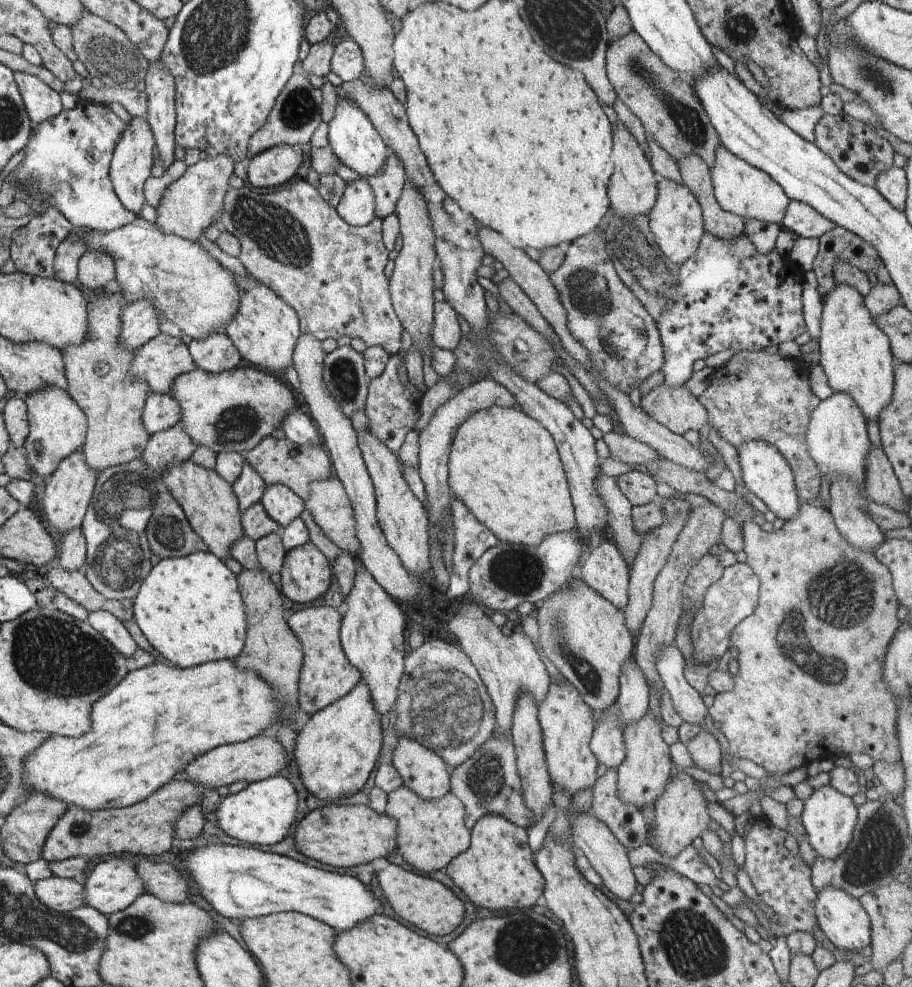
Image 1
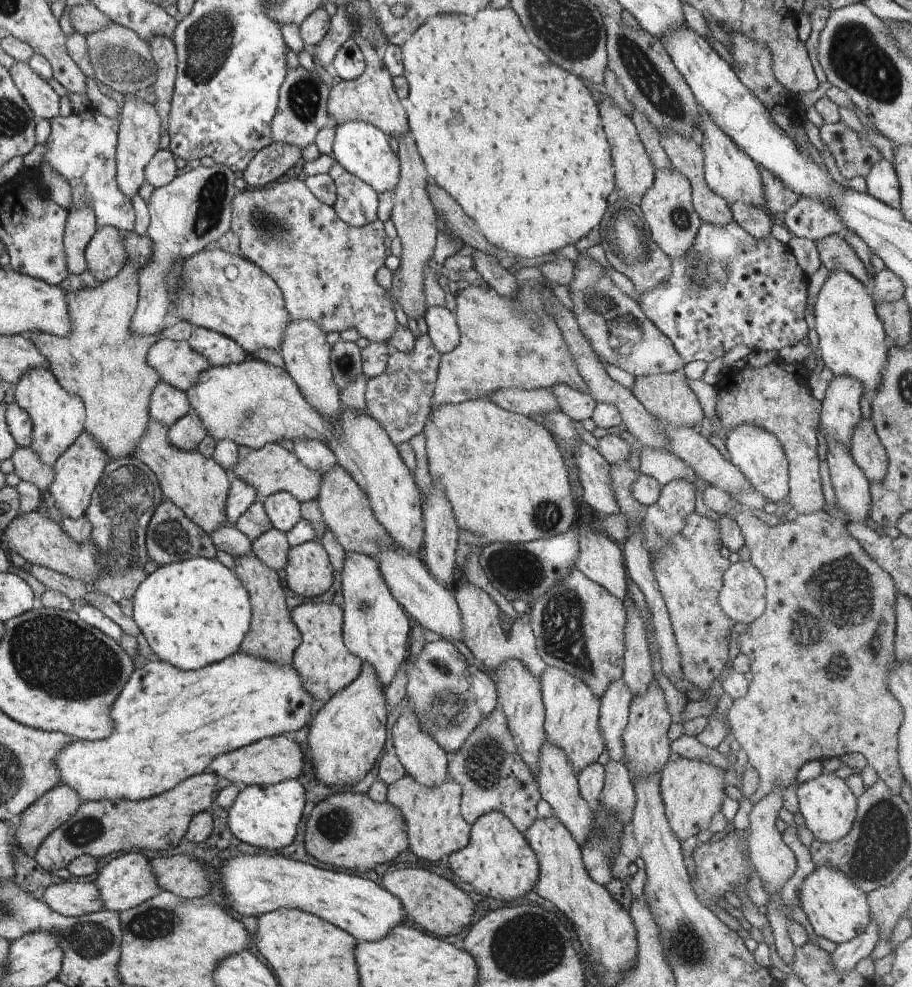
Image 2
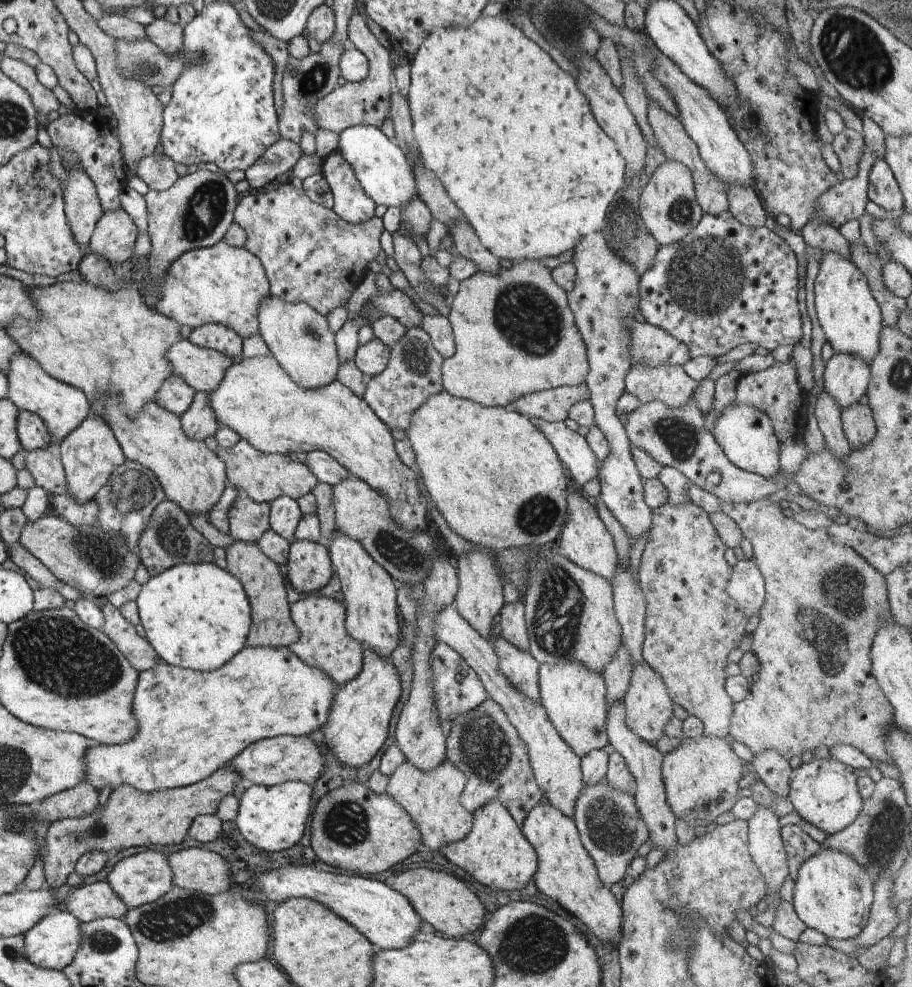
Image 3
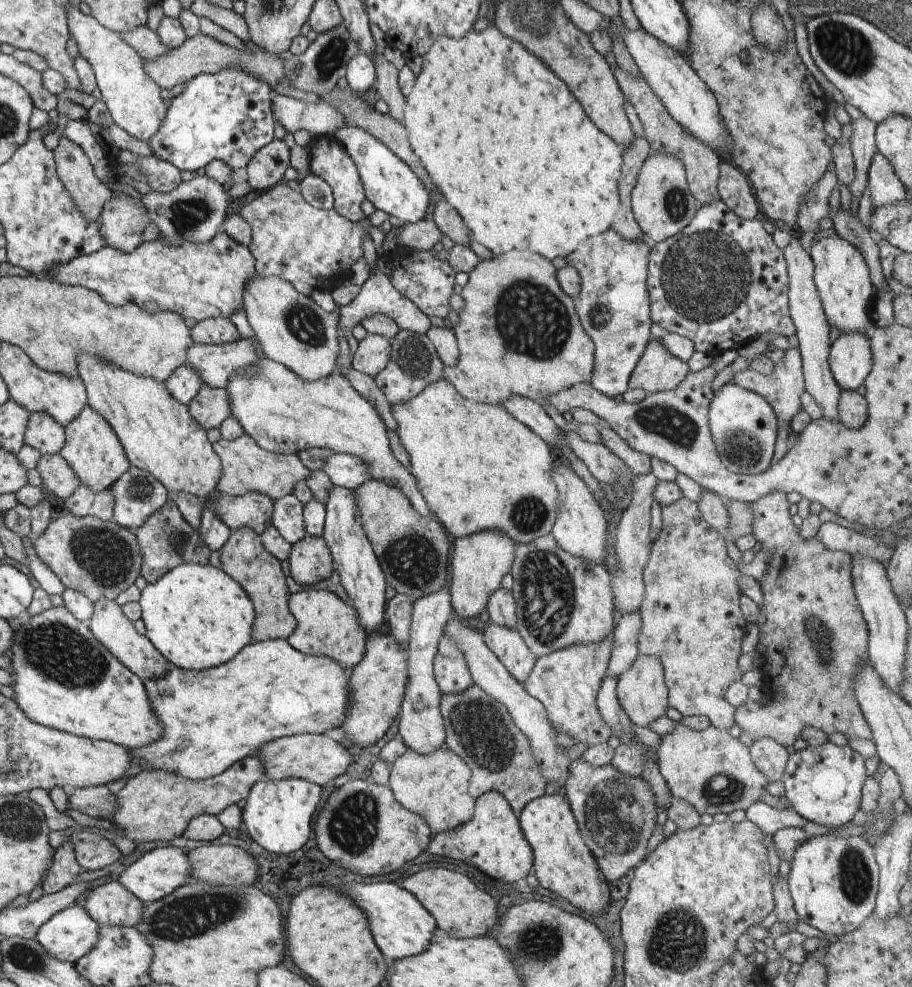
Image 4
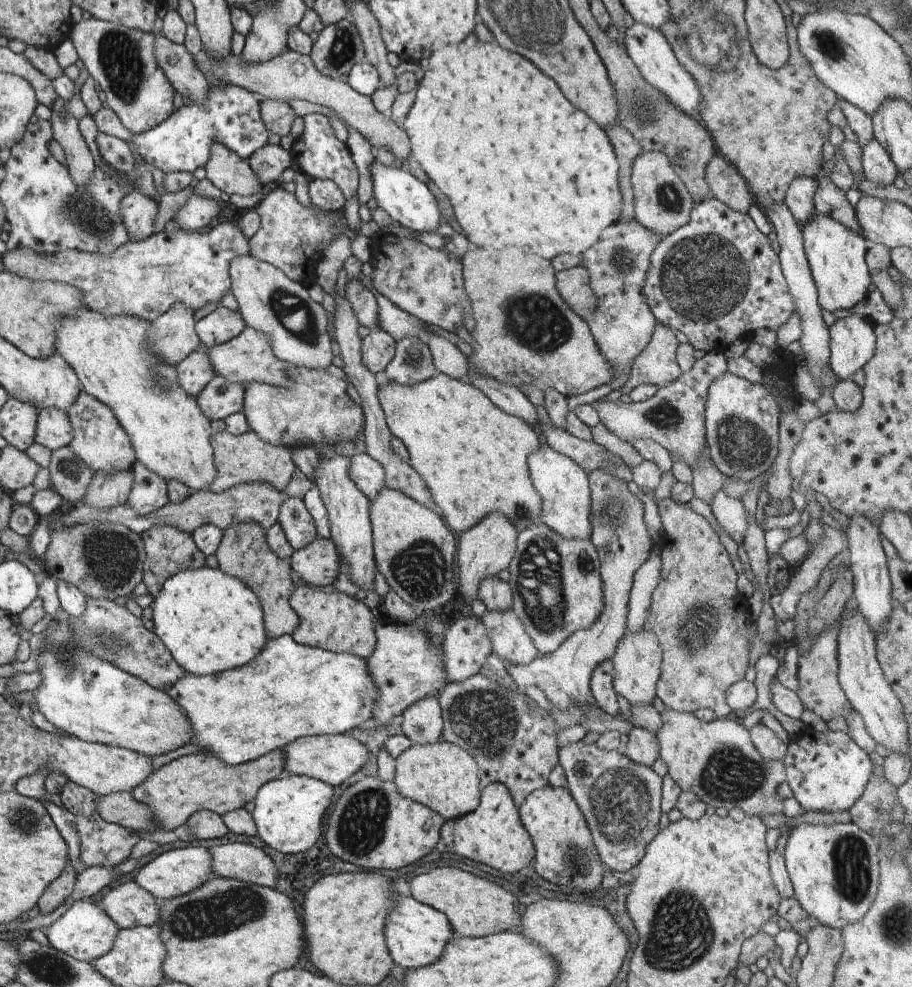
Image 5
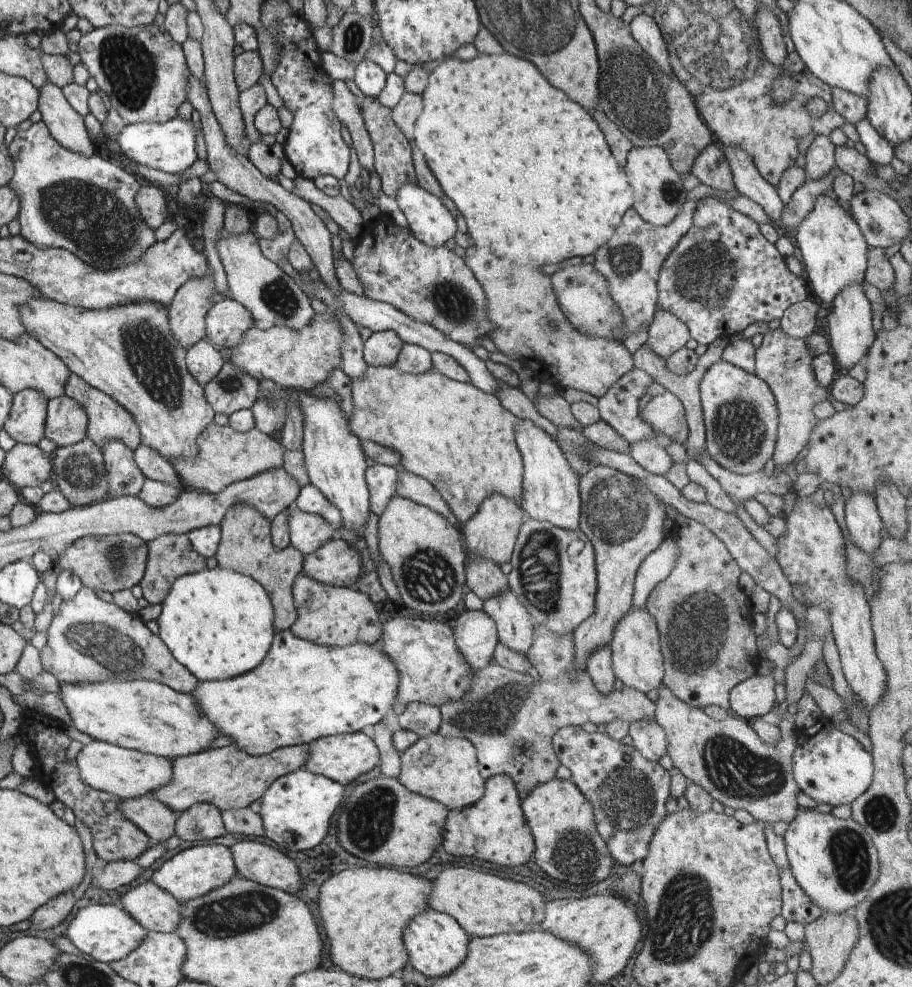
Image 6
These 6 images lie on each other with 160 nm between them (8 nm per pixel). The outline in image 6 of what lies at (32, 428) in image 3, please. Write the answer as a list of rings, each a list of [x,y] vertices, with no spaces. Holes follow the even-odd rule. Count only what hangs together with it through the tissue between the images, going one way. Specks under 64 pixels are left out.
[[[70,395],[51,398],[47,405],[45,436],[58,447],[75,445],[88,434],[88,414]]]

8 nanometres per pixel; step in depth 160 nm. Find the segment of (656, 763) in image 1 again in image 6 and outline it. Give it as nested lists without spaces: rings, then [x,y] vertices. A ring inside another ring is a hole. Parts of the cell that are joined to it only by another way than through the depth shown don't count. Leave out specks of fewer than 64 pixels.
[[[630,607],[628,612],[616,623],[611,641],[611,661],[614,674],[623,684],[646,694],[662,684],[664,659],[661,653],[660,635],[656,619],[644,607]]]

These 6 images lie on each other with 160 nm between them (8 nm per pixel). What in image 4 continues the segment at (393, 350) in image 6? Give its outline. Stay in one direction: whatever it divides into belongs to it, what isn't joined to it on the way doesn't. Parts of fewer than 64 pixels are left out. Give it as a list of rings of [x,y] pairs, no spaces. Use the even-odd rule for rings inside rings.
[[[370,334],[360,340],[353,356],[353,368],[376,377],[384,370],[391,357],[391,341],[379,334]]]

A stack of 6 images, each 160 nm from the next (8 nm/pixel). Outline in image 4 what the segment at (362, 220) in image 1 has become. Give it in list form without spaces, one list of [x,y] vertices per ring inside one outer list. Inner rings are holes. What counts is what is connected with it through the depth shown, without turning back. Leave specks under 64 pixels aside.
[[[317,137],[308,149],[309,168],[312,174],[324,179],[333,190],[333,208],[338,214],[356,223],[364,218],[360,205],[365,199],[363,184],[352,157],[334,137]]]

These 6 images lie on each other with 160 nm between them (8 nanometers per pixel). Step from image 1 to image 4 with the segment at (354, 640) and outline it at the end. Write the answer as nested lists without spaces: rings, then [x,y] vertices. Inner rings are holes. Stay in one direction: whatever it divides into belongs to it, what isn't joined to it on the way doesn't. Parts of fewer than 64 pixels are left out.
[[[332,485],[329,488],[325,505],[325,527],[323,537],[331,550],[333,566],[338,570],[341,584],[345,588],[350,602],[359,614],[359,621],[366,632],[377,631],[380,624],[386,620],[387,580],[381,569],[378,557],[372,543],[366,534],[361,521],[359,506],[356,504],[356,495],[352,489]]]

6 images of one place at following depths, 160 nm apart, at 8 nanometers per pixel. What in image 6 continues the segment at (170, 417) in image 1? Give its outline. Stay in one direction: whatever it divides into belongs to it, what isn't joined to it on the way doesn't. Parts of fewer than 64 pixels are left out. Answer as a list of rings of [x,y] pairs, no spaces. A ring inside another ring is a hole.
[[[200,339],[187,350],[186,363],[189,371],[202,386],[208,384],[220,372],[226,359],[212,342]]]

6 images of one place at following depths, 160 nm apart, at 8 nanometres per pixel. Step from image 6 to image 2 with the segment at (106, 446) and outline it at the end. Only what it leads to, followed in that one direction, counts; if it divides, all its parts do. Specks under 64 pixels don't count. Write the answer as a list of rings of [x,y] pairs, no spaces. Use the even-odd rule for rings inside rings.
[[[88,430],[80,433],[78,440],[74,441],[54,464],[55,477],[49,490],[54,496],[55,506],[61,511],[63,529],[77,543],[91,538],[91,524],[85,513],[90,508],[91,497],[95,489],[98,488],[99,482],[102,480],[109,464],[110,460],[107,452]]]

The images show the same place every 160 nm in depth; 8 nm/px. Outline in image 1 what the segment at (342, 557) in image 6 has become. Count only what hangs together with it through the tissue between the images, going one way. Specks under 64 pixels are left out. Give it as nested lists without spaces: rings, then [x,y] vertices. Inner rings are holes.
[[[309,540],[287,551],[280,572],[282,592],[291,602],[310,604],[328,590],[332,576],[332,563]]]

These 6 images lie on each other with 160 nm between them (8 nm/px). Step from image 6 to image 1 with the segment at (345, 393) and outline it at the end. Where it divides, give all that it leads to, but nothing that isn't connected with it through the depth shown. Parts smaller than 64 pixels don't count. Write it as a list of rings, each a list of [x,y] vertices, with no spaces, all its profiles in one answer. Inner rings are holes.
[[[249,364],[246,368],[235,368],[219,373],[209,373],[196,368],[176,380],[171,394],[180,403],[182,411],[180,422],[182,426],[186,426],[193,441],[197,446],[208,446],[216,454],[227,450],[244,454],[245,451],[252,450],[264,437],[280,428],[282,421],[295,408],[299,408],[301,403],[299,395],[275,378],[272,373],[268,374],[262,369],[256,370]],[[362,431],[357,433],[358,444],[365,460],[366,468],[371,478],[375,499],[377,502],[377,509],[375,517],[378,524],[384,533],[387,545],[392,547],[392,550],[400,557],[401,563],[406,567],[409,573],[418,575],[423,578],[424,572],[428,572],[431,568],[430,558],[430,532],[429,532],[429,520],[428,512],[423,502],[420,502],[419,498],[410,490],[408,483],[403,475],[402,462],[399,460],[397,454],[393,453],[372,431]]]

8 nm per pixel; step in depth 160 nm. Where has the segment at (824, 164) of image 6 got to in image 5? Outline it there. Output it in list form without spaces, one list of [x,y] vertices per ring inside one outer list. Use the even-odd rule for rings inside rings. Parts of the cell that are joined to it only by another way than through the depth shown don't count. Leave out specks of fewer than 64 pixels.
[[[822,159],[820,170],[816,170],[812,176],[817,183],[813,196],[815,214],[832,217],[850,228],[850,230],[855,230],[863,236],[856,218],[855,208],[846,199],[846,193],[831,181],[830,175],[822,174],[821,170],[824,163]]]

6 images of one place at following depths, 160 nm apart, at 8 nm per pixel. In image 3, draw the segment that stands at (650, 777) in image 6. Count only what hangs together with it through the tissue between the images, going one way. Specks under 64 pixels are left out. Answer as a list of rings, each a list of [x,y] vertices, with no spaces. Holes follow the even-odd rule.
[[[606,780],[585,786],[576,800],[573,820],[600,881],[610,887],[625,878],[628,866],[632,866],[632,861],[640,854],[640,846],[648,841],[648,830],[640,818],[634,797],[612,788]]]

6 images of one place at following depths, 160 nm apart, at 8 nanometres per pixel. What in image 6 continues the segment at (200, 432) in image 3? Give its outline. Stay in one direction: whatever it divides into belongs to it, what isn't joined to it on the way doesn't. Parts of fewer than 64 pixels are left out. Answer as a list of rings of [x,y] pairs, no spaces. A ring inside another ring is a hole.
[[[228,360],[204,390],[215,412],[228,416],[240,409],[251,409],[261,395],[259,380]]]

